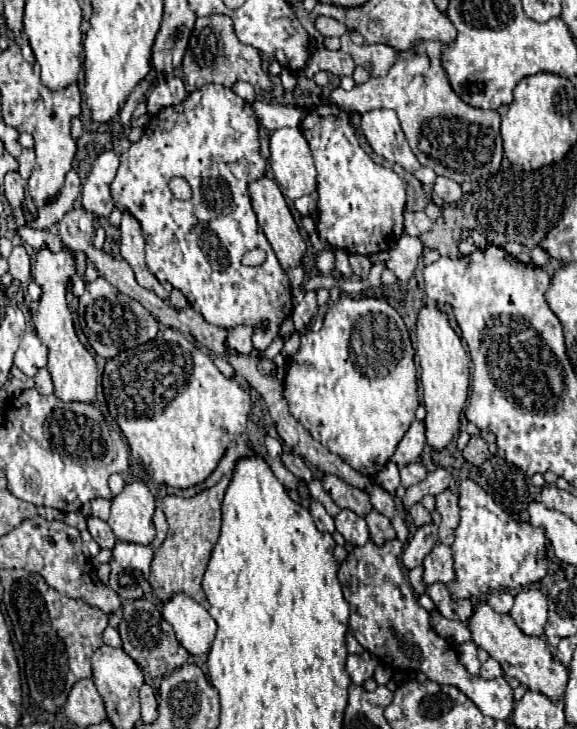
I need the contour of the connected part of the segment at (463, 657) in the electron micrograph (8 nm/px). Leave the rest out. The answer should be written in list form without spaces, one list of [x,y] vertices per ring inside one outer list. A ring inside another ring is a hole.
[[[465,642],[461,646],[457,646],[457,654],[459,654],[459,660],[461,664],[469,670],[469,674],[473,676],[479,676],[479,658],[477,658],[477,646],[473,642]]]

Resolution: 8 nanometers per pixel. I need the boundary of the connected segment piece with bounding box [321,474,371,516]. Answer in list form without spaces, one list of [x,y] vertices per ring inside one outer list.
[[[325,474],[321,478],[321,482],[323,482],[323,488],[327,490],[327,494],[333,498],[333,502],[339,508],[349,508],[359,516],[365,516],[371,510],[371,502],[369,502],[369,496],[365,490],[351,488],[345,480],[341,480],[339,476],[331,476],[331,474]]]

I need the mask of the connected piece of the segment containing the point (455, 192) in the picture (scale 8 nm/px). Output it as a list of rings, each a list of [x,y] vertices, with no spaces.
[[[437,176],[435,184],[433,184],[433,194],[439,196],[443,202],[457,202],[463,192],[461,192],[461,186],[457,182],[453,182],[451,178]]]

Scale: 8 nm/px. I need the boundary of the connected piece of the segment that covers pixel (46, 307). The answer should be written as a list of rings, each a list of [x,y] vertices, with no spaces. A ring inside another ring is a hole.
[[[63,246],[59,252],[51,252],[49,248],[41,248],[35,256],[35,270],[33,280],[41,286],[43,294],[39,298],[37,316],[33,318],[35,330],[49,348],[49,362],[47,370],[51,372],[53,384],[55,384],[55,396],[63,402],[93,402],[95,400],[95,388],[97,388],[97,364],[95,358],[85,350],[85,346],[79,342],[75,328],[73,328],[73,316],[65,302],[67,294],[67,282],[76,273],[76,262],[73,252]]]

